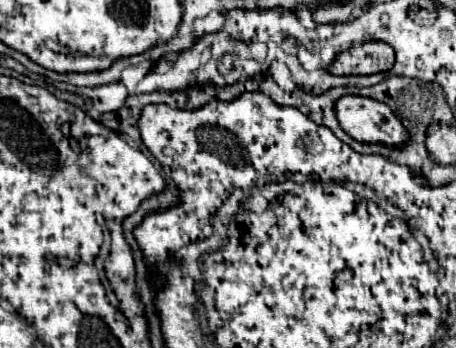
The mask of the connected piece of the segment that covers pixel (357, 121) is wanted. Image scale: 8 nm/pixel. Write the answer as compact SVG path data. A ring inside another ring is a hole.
M342 96L334 104L340 128L358 142L404 142L404 126L384 104L364 96Z

